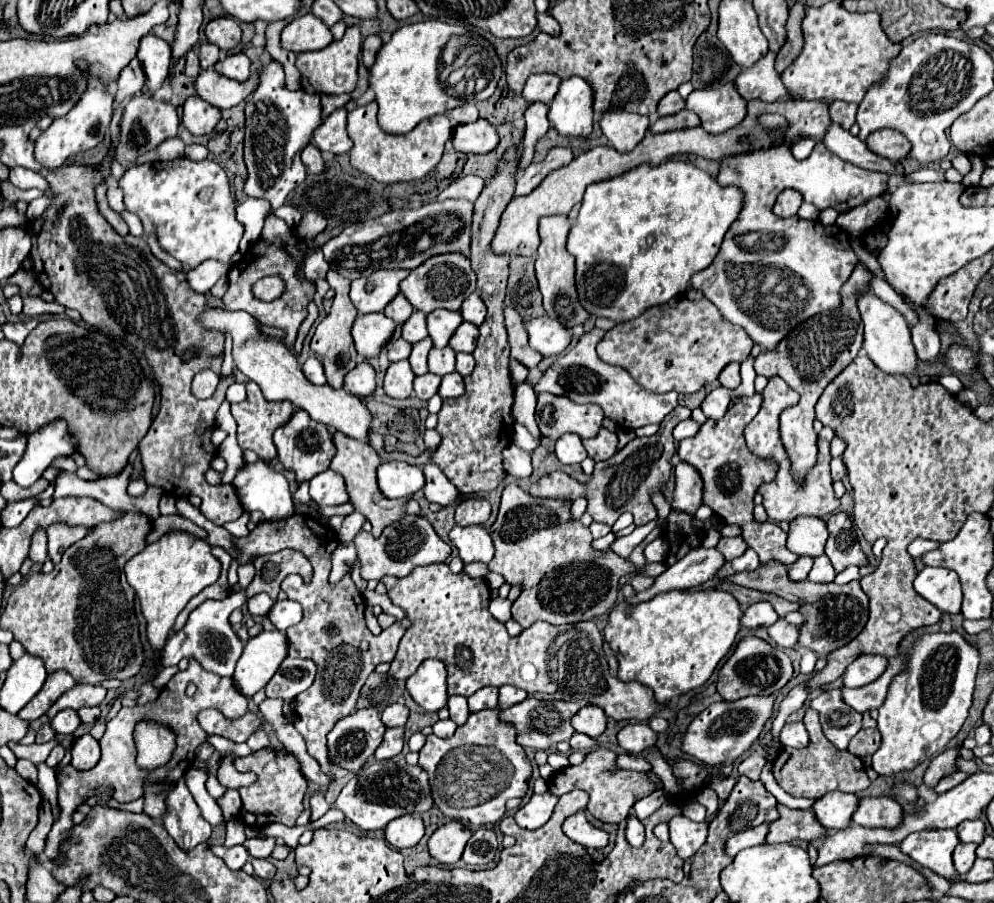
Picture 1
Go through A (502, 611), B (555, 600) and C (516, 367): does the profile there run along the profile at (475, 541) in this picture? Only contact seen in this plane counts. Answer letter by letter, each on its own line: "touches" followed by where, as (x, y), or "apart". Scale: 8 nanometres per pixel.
A: apart
B: touches (493, 546)
C: apart

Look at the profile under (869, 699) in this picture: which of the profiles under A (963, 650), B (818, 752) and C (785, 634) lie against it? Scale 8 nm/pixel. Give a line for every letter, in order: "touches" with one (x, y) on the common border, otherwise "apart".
A: touches (888, 686)
B: apart
C: apart

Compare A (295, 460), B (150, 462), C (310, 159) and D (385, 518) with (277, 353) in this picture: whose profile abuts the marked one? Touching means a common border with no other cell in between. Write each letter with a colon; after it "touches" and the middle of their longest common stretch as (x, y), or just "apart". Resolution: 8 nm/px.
A: touches (310, 416)
B: touches (206, 328)
C: apart
D: touches (347, 436)

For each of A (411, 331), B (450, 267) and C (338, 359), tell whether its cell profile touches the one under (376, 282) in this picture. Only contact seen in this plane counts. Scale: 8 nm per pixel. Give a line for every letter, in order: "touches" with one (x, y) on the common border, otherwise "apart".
A: apart
B: touches (402, 280)
C: touches (351, 299)

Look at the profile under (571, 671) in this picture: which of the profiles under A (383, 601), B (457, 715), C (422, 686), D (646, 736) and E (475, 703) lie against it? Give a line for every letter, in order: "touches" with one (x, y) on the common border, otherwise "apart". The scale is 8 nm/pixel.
A: touches (396, 605)
B: touches (458, 694)
C: touches (424, 660)
D: touches (636, 720)
E: touches (481, 688)

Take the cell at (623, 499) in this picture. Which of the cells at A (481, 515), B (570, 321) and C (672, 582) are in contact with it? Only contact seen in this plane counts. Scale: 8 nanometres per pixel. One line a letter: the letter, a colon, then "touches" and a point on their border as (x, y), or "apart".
A: apart
B: apart
C: apart

